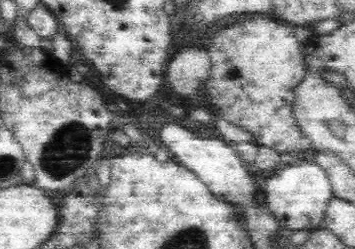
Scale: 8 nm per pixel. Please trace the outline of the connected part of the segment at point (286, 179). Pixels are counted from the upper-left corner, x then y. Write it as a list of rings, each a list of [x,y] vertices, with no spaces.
[[[308,155],[297,156],[294,162],[276,169],[275,174],[266,179],[264,191],[267,203],[279,216],[280,223],[294,231],[321,228],[325,208],[336,198],[328,171]]]

